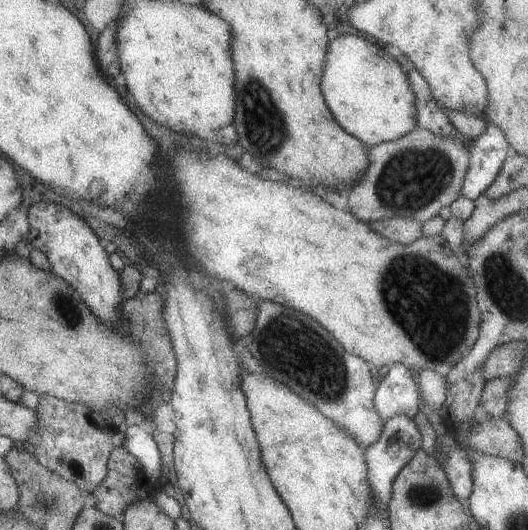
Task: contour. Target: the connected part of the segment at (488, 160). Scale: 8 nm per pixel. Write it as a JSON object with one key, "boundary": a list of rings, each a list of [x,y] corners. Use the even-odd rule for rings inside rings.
{"boundary":[[[487,122],[484,133],[465,143],[468,151],[468,168],[461,186],[461,196],[476,200],[490,188],[502,166],[511,154],[504,135]]]}

